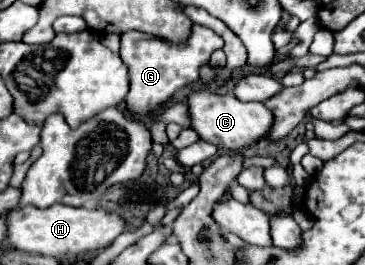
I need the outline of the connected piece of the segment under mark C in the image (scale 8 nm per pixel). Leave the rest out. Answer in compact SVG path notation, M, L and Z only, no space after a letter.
M196 90L188 96L186 104L190 106L192 128L200 134L204 142L210 142L224 150L242 150L264 140L272 128L272 112L266 110L264 102L240 102L236 96L226 94L218 96L212 90Z

